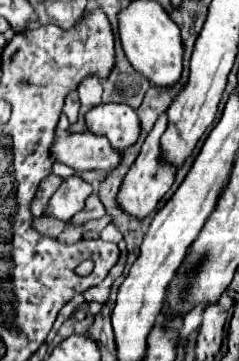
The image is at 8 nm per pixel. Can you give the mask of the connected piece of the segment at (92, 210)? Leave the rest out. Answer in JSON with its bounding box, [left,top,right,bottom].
[72,194,106,224]

